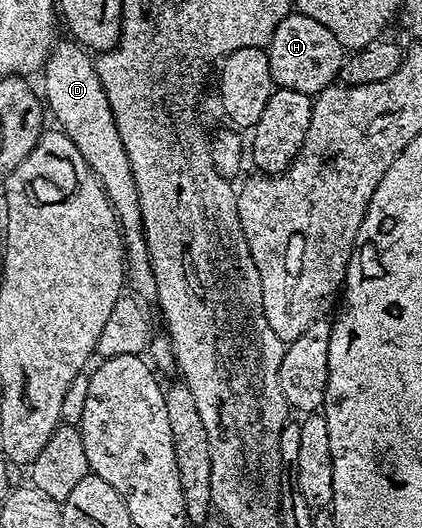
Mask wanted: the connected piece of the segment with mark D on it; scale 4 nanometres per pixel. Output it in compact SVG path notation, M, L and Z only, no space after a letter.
M70 39L65 40L59 40L51 48L41 70L41 73L43 72L41 92L44 94L49 116L51 113L58 120L57 128L69 137L76 151L80 151L84 163L93 171L94 178L101 183L102 189L106 192L106 200L114 209L114 218L118 221L122 235L124 261L128 266L128 285L129 288L130 285L134 288L133 296L143 302L153 302L158 295L156 279L150 266L150 251L146 246L146 237L142 233L140 199L128 151L124 151L124 139L120 139L120 131L116 127L116 119L108 103L108 95L100 83L97 64L92 59L90 62L91 54L81 45Z

